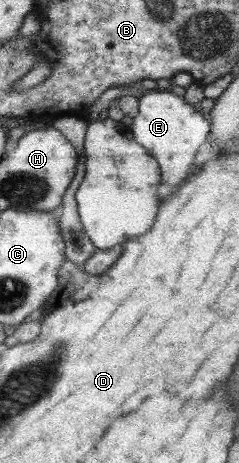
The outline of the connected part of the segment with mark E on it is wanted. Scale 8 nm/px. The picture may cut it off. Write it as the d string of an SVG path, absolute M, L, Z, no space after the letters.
M161 88L155 92L147 90L139 98L139 110L130 129L136 142L159 162L161 182L175 188L188 178L189 166L193 164L200 146L204 145L211 134L210 121L198 107L171 91L161 91Z

